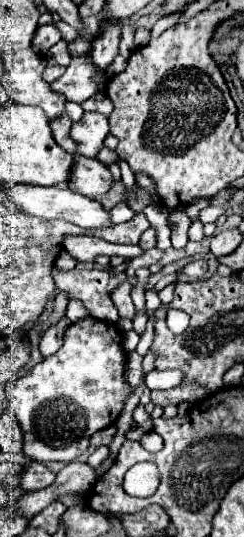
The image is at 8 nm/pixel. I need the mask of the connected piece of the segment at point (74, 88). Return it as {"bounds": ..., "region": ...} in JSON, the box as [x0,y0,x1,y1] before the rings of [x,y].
{"bounds":[51,57,107,103],"region":[[[71,57],[67,71],[51,83],[51,89],[63,93],[67,101],[83,103],[89,97],[101,93],[105,89],[107,75],[101,69],[95,69],[91,57]]]}

